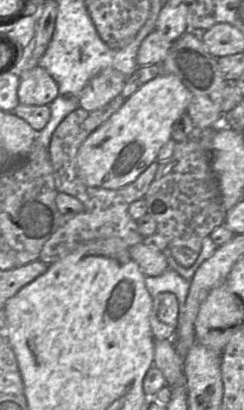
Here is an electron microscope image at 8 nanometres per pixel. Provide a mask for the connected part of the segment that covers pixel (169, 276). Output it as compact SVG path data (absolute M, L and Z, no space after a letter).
M168 267L159 276L146 276L144 283L147 291L153 299L161 292L173 293L178 301L178 318L183 318L190 281L185 280L177 272Z

